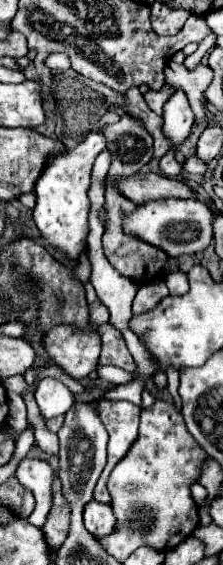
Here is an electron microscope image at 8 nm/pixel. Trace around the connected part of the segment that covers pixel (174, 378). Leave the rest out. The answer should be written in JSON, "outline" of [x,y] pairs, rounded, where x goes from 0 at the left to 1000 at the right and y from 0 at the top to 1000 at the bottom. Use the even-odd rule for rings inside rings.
{"outline":[[[753,648],[740,653],[740,660],[749,665],[749,690],[776,703],[776,713],[785,713],[785,720],[794,720],[794,727],[812,727],[812,706],[803,706],[798,687],[803,687],[803,657],[776,651],[771,648]]]}

